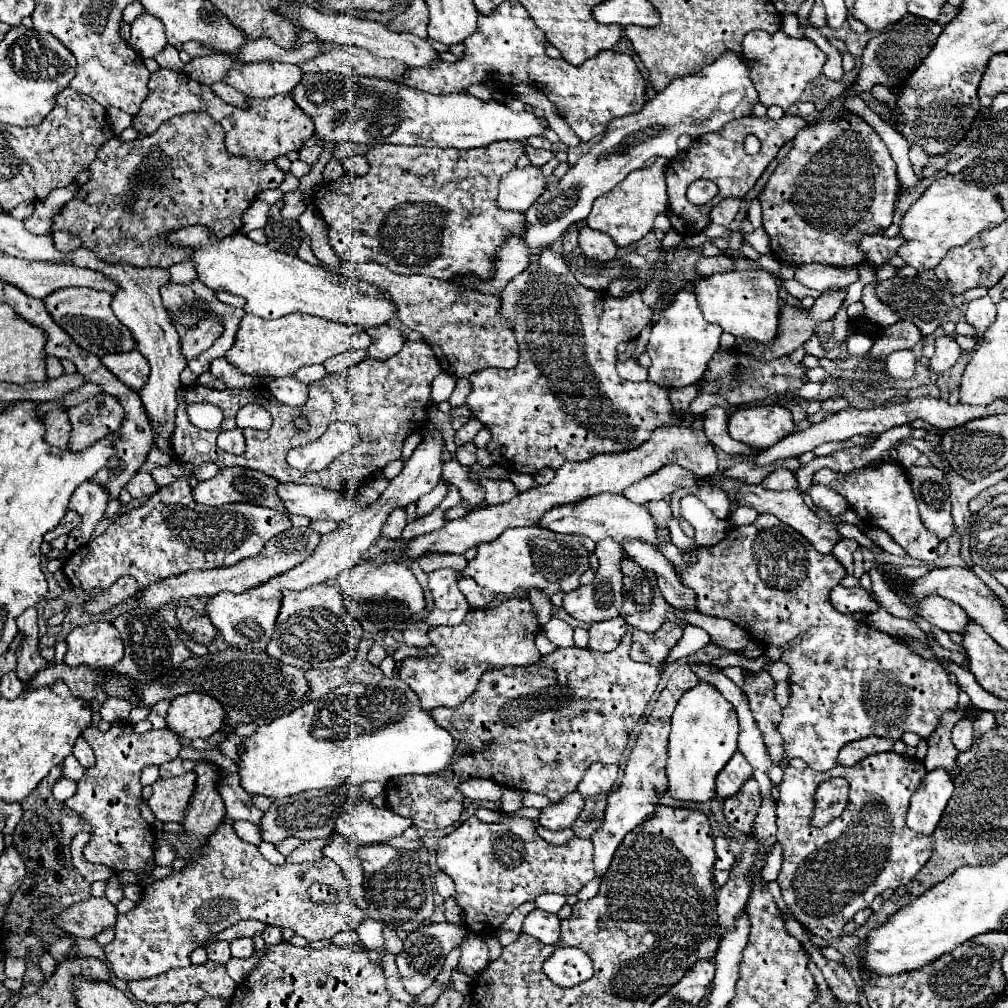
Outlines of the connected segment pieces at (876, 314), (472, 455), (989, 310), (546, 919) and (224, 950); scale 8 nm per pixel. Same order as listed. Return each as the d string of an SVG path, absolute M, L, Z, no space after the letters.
M868 285L864 287L864 293L862 293L862 305L864 305L864 317L870 317L872 323L880 325L880 327L888 327L888 325L894 325L900 319L898 313L894 313L888 305L884 305L882 301L878 301L876 293L874 293L876 285Z
M472 443L458 447L458 449L456 449L456 459L458 459L458 463L464 465L464 467L474 465L474 463L476 463L476 447L474 447Z
M988 295L968 303L966 319L970 325L974 325L978 329L978 341L982 341L982 335L984 335L986 327L990 327L990 323L994 321L994 315L996 315L996 305L992 303L992 299Z
M536 909L530 915L526 915L522 931L540 939L546 945L560 943L560 919L552 913L542 911L542 909Z
M214 941L206 947L206 953L208 953L210 961L226 965L230 961L230 943L228 941Z

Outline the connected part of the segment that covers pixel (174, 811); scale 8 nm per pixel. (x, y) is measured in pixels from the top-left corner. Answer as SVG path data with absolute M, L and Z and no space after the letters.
M190 771L180 777L158 779L152 785L148 807L152 809L158 821L176 821L176 823L182 821L186 801L190 801L190 795L194 793L194 779L196 775Z

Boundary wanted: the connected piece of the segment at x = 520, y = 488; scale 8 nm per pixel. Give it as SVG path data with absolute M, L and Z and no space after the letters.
M512 473L510 475L510 481L514 483L514 487L516 487L518 493L524 493L524 491L530 491L530 489L536 487L534 477L532 475L526 475L526 473Z

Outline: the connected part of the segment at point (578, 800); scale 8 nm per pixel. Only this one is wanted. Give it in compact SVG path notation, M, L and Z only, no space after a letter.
M576 791L566 795L564 799L560 799L558 803L552 803L548 807L544 807L540 811L540 825L548 827L548 829L564 829L564 827L572 827L574 819L578 817L578 811L584 803L584 797L578 795Z

